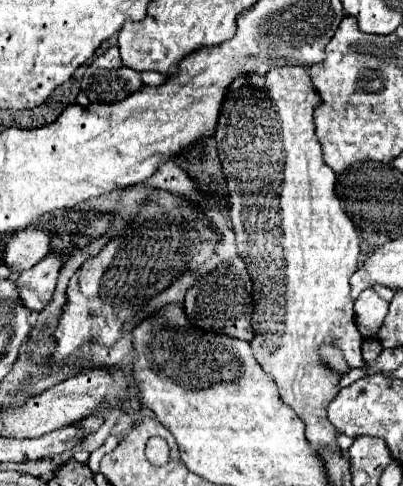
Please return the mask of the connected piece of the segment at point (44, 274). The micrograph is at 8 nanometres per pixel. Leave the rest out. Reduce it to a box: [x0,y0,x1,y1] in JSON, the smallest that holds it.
[16,254,62,312]

